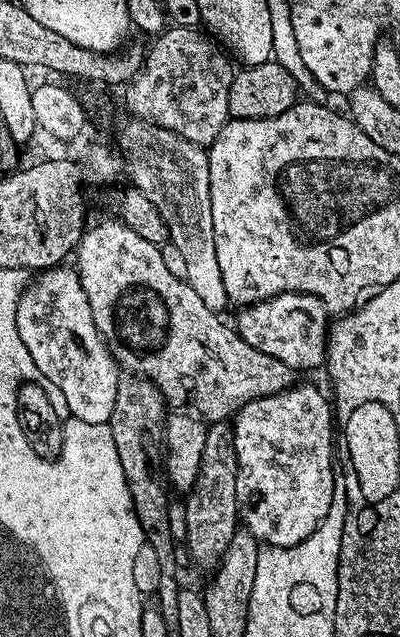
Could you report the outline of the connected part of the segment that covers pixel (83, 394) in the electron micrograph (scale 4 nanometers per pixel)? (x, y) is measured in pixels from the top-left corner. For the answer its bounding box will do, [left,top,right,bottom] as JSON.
[16,267,120,424]

